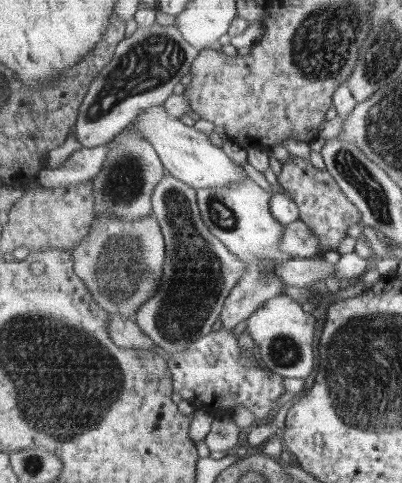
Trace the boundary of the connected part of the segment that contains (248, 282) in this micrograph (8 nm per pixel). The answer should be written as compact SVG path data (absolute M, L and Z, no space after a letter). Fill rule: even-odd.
M252 179L224 188L198 190L197 196L208 229L245 264L246 272L240 278L240 283L236 284L232 293L226 298L222 315L219 317L222 328L230 330L244 319L252 317L266 301L284 293L286 282L272 272L272 266L291 261L296 257L280 248L285 225L272 214L272 195Z

